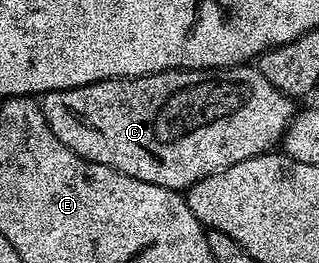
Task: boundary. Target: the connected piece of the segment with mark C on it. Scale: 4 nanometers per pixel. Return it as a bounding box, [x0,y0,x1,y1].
[42,66,292,190]

